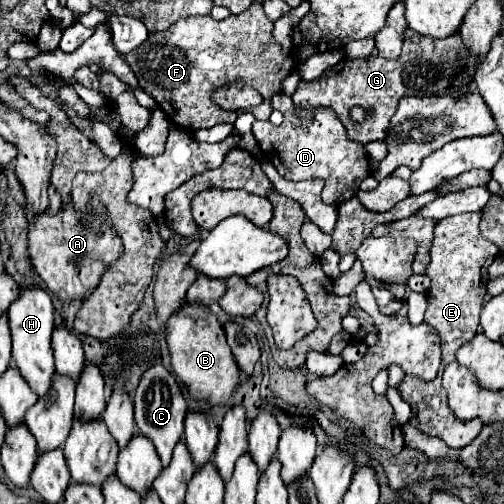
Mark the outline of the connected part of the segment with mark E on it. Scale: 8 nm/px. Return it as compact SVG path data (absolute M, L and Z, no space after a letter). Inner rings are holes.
M479 212L449 216L435 224L429 250L431 262L425 270L425 276L429 276L431 280L431 288L427 292L429 306L425 312L425 322L439 332L443 350L441 366L455 362L457 350L463 344L471 342L477 334L485 284L489 280L487 266L497 258L497 254L497 246L489 244L489 240L481 238L479 234Z

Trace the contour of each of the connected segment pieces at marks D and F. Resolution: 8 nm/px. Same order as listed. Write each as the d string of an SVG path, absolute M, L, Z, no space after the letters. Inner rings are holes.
M275 94L273 108L281 110L285 120L281 126L274 126L270 121L256 120L252 126L253 134L260 150L266 155L277 172L287 180L325 180L325 188L321 198L325 204L339 204L341 198L353 198L359 192L359 184L365 176L369 176L369 156L359 142L351 142L345 136L343 124L329 110L313 110L301 112L301 108L293 108L289 96ZM367 162L367 170L365 170Z
M259 2L253 4L253 8L245 10L243 14L229 16L221 22L213 20L211 16L191 16L185 20L179 20L171 24L165 32L155 32L141 44L141 48L129 52L123 60L131 66L133 74L137 76L143 92L155 98L159 108L167 116L175 116L179 112L179 128L185 130L199 130L199 128L213 128L215 124L233 124L239 112L223 110L213 102L213 94L219 86L231 86L235 80L252 86L257 91L262 86L279 86L279 82L289 76L293 68L293 58L281 52L277 44L273 44L271 38L273 22L265 16L263 6Z

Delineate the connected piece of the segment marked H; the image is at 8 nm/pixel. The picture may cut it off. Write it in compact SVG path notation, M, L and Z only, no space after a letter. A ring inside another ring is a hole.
M23 288L19 292L19 300L13 302L13 308L7 312L11 338L13 338L13 360L19 368L21 376L27 380L29 388L35 390L37 398L45 398L53 388L53 374L55 374L55 358L51 348L53 328L55 328L55 308L51 298L41 288Z

